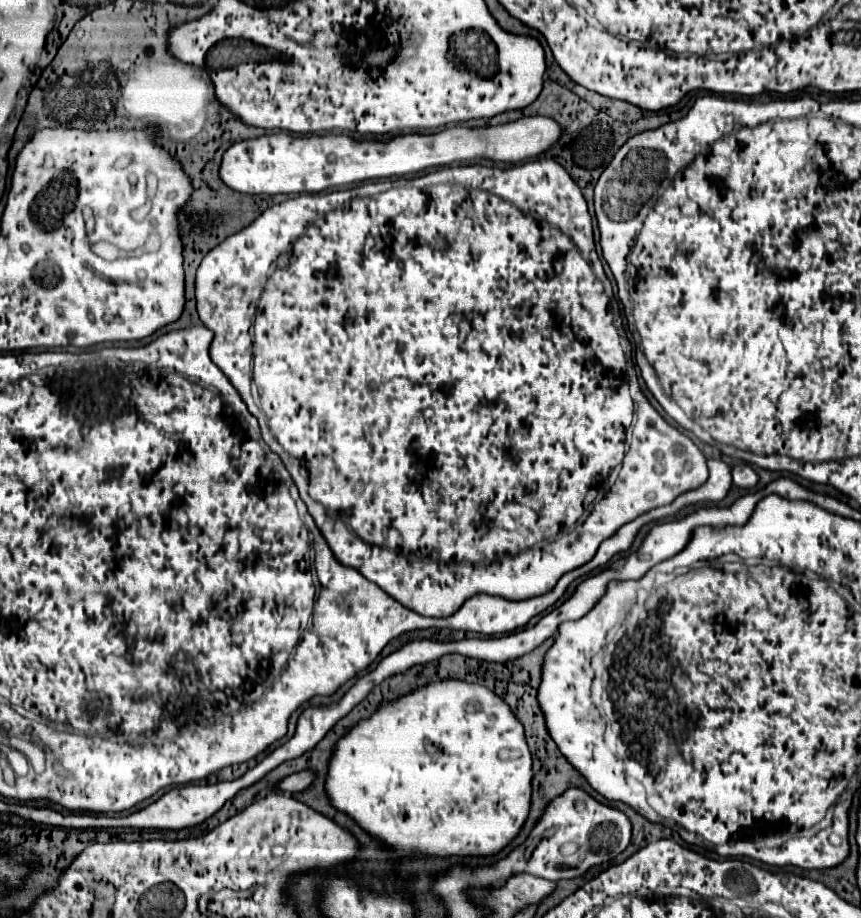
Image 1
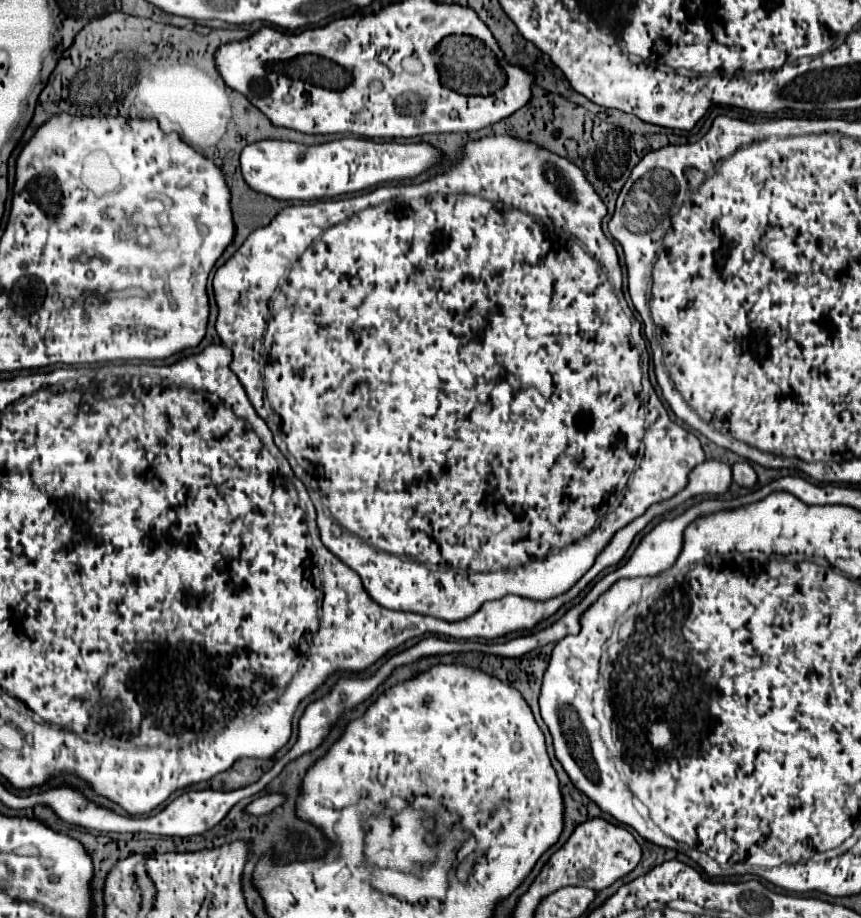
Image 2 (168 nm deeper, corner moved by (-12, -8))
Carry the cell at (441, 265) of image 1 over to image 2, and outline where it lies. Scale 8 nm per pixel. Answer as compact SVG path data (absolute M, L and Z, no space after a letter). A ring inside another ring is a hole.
M489 136L489 138L473 140L473 142L469 142L465 146L465 152L467 154L465 154L463 162L455 164L455 168L451 168L445 174L429 178L423 184L415 184L415 186L403 186L403 184L401 186L379 186L373 192L365 192L365 194L359 194L359 196L353 196L353 198L317 200L313 204L287 206L271 220L269 226L257 228L253 234L249 234L249 238L243 242L243 246L217 270L217 274L213 278L215 302L217 302L217 308L219 308L215 328L217 328L217 334L223 340L223 344L233 352L231 370L235 372L239 382L243 384L249 400L253 402L253 407L257 410L257 414L267 422L269 430L273 432L275 445L288 460L295 476L301 481L311 480L311 488L321 500L321 502L313 502L313 504L315 504L315 510L317 510L317 526L319 526L323 544L341 562L345 562L351 570L355 570L359 574L367 594L377 604L381 604L385 608L391 608L391 610L425 614L425 616L433 616L433 618L447 620L447 622L465 620L465 618L473 616L483 606L483 602L497 600L497 598L503 598L507 594L515 594L515 596L523 596L523 598L531 598L531 600L551 600L551 598L557 598L559 594L565 594L595 564L597 554L603 552L603 548L615 536L617 530L621 530L623 526L633 522L649 506L659 504L659 502L663 502L667 498L673 498L675 494L685 490L685 486L689 482L689 472L695 466L699 466L699 464L703 464L707 460L697 436L691 430L685 430L683 426L671 422L667 410L663 408L661 400L657 398L657 394L653 390L648 373L650 353L646 341L642 340L644 339L641 331L642 326L635 318L633 310L623 300L623 290L621 290L623 278L621 278L621 266L617 262L617 252L615 252L615 246L609 242L609 238L601 230L601 220L607 214L607 208L601 202L601 198L597 196L595 188L583 176L583 172L577 166L573 166L573 162L569 162L569 160L565 160L565 158L561 158L561 156L549 152L549 150L541 150L535 144L521 142L521 140L509 138L509 136ZM569 412L575 412L577 414L575 418L579 418L581 424L585 424L585 426L589 426L589 430L591 428L593 430L591 432L589 430L567 430L567 426L571 426L571 418L567 418ZM569 434L579 434L579 438L575 438L575 444L573 444L577 460L569 460L569 442L571 442Z

